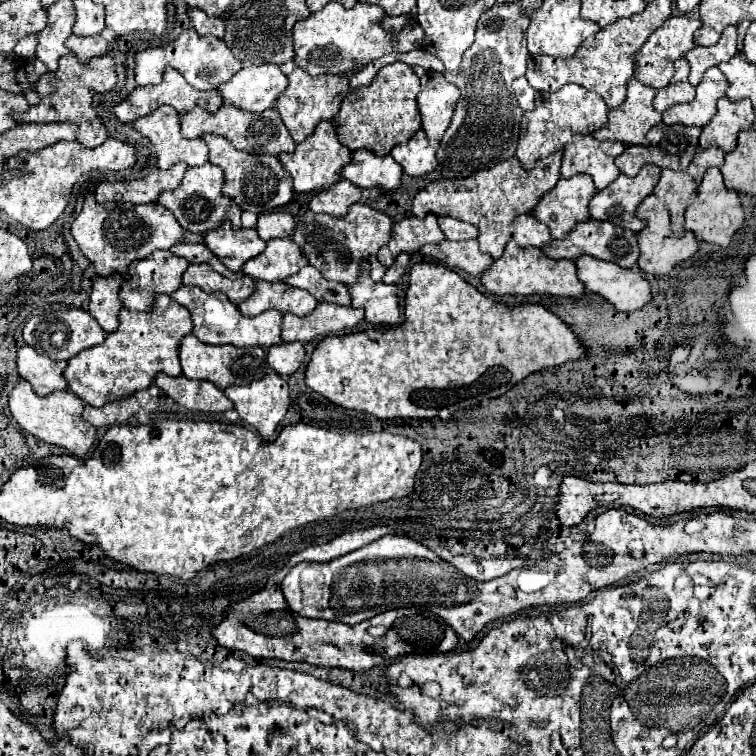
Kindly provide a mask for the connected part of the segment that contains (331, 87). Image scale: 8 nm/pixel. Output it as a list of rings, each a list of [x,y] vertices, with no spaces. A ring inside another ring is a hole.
[[[294,68],[288,76],[286,90],[276,100],[276,110],[282,116],[284,126],[292,134],[294,142],[302,142],[310,132],[314,132],[316,124],[320,120],[332,120],[344,100],[344,96],[350,92],[350,76],[348,74],[328,74],[328,76],[310,76],[302,68]]]

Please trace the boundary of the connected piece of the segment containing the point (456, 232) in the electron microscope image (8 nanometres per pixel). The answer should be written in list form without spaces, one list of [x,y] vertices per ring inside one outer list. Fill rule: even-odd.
[[[440,216],[438,224],[440,224],[440,228],[442,228],[442,232],[448,240],[470,240],[470,238],[478,236],[476,226],[472,226],[468,222],[462,222],[462,220],[456,220],[456,218]]]

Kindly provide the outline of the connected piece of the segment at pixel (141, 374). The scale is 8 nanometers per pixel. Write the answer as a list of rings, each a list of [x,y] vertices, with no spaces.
[[[156,294],[152,310],[148,312],[130,312],[126,308],[118,314],[120,326],[98,346],[86,348],[68,360],[64,378],[68,388],[76,392],[90,406],[104,406],[106,402],[130,396],[136,390],[144,390],[154,382],[158,372],[168,376],[180,376],[178,344],[182,336],[192,332],[190,312],[176,304],[168,294]]]

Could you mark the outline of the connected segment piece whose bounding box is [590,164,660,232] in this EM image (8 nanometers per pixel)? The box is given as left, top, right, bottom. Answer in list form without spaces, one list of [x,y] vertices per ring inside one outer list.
[[[646,164],[636,176],[620,174],[610,186],[598,190],[590,200],[590,216],[596,220],[608,220],[616,226],[638,232],[644,228],[644,220],[634,216],[638,204],[652,192],[660,176],[660,168]]]

